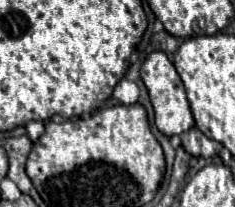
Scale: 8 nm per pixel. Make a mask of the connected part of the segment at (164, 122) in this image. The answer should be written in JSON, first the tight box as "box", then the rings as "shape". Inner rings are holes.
{"box":[141,51,195,137],"shape":[[[153,51],[141,65],[141,79],[149,91],[149,97],[151,97],[153,109],[155,109],[155,125],[163,135],[167,135],[167,137],[181,135],[183,131],[189,131],[191,127],[195,127],[195,119],[189,109],[189,101],[187,101],[181,77],[177,75],[167,53]]]}

